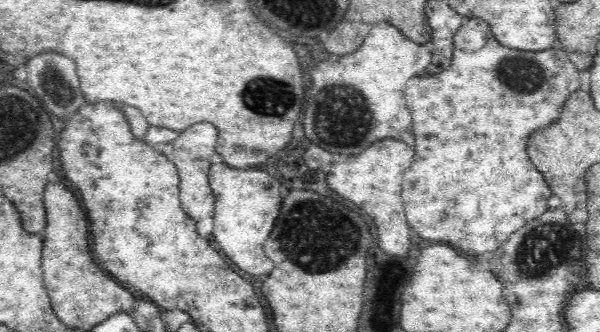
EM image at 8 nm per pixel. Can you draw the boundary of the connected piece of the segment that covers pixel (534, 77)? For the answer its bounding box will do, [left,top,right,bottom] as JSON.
[403,19,581,254]

